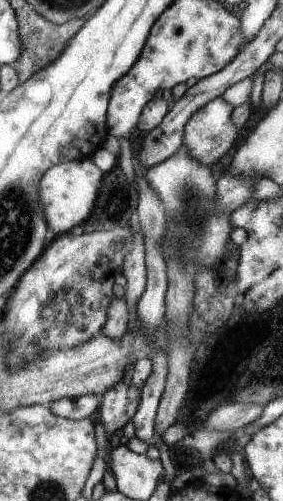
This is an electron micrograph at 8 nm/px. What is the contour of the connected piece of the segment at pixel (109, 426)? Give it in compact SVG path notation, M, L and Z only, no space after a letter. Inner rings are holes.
M121 380L100 396L98 418L107 432L107 437L111 432L130 422L139 400L140 391L132 384L126 386Z

